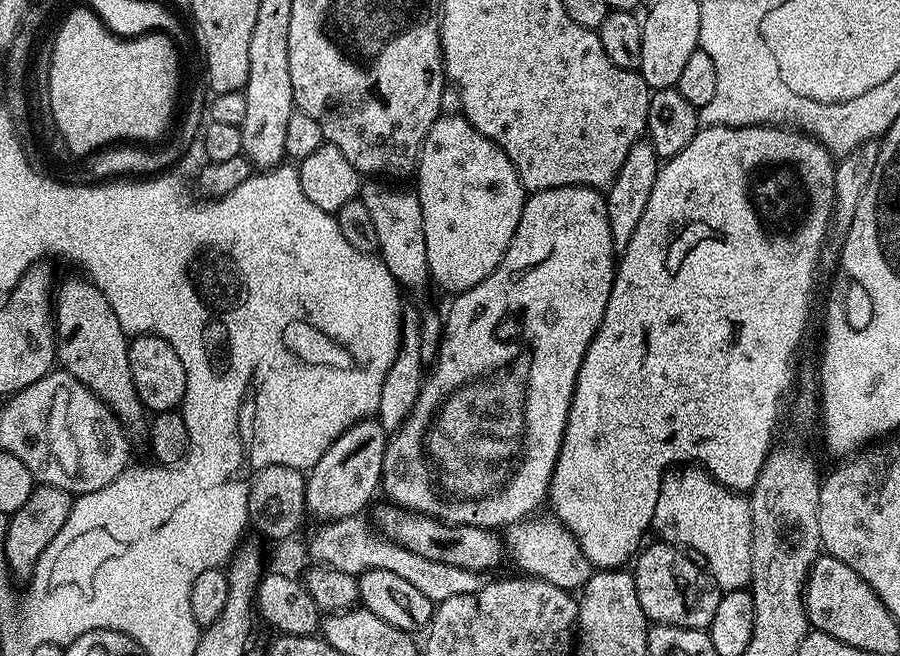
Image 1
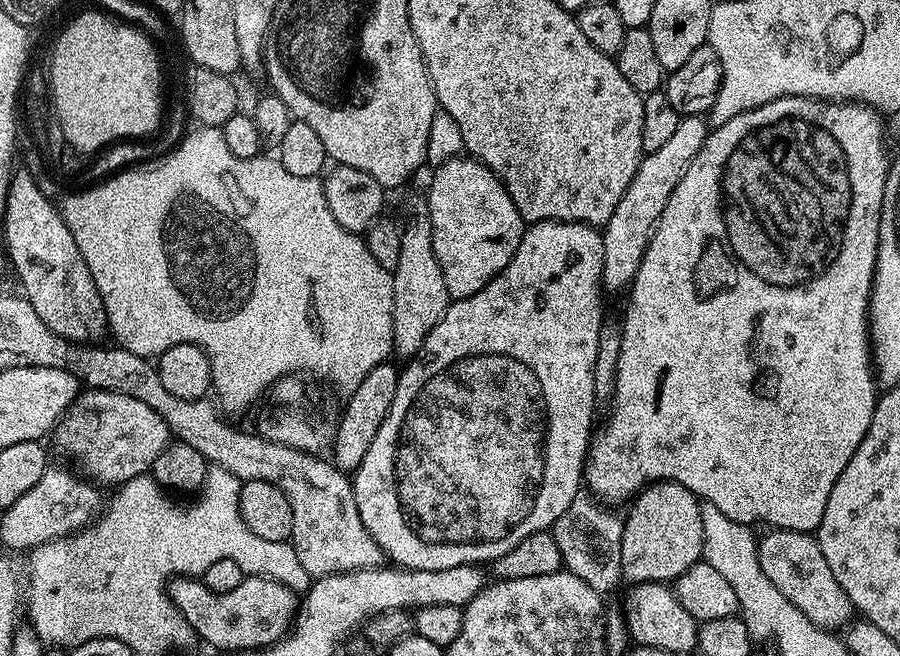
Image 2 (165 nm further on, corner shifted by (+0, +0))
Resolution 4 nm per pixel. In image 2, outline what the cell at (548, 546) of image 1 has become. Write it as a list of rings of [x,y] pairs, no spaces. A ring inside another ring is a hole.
[[[582,488],[569,501],[563,514],[553,519],[550,528],[563,554],[563,567],[600,595],[608,594],[623,579],[621,562],[624,521],[612,512],[615,511],[602,505],[589,490]]]

